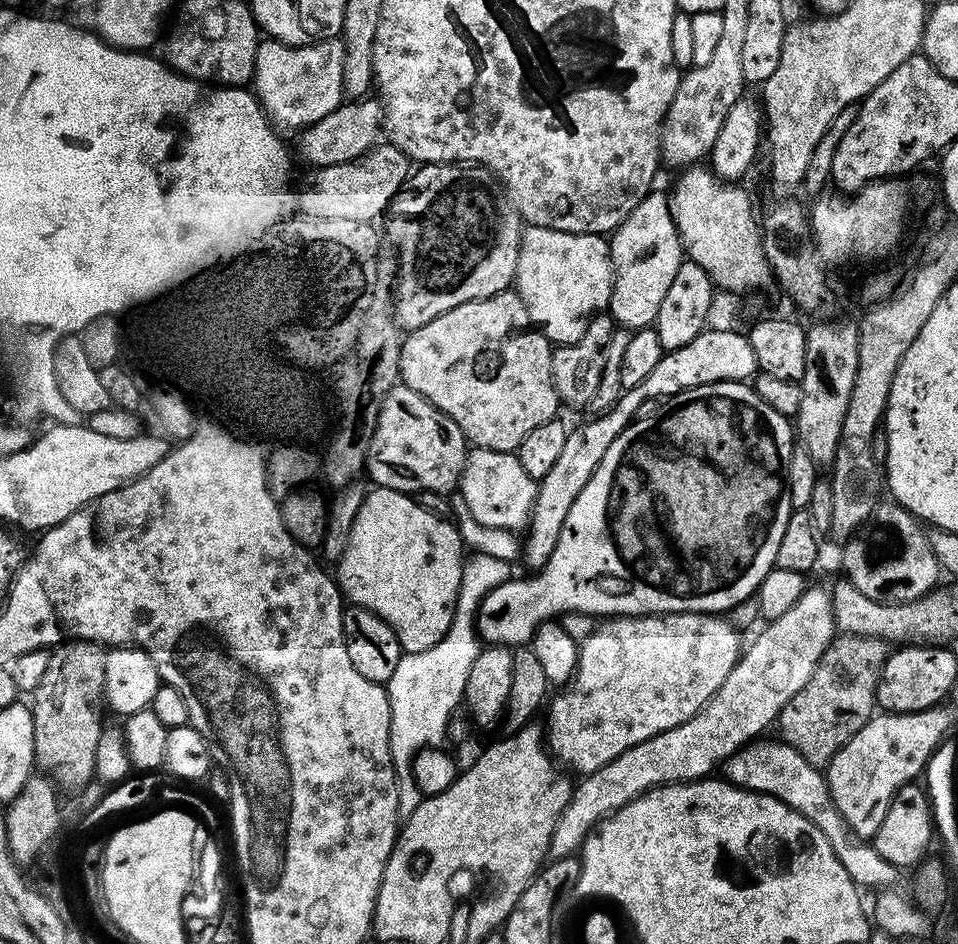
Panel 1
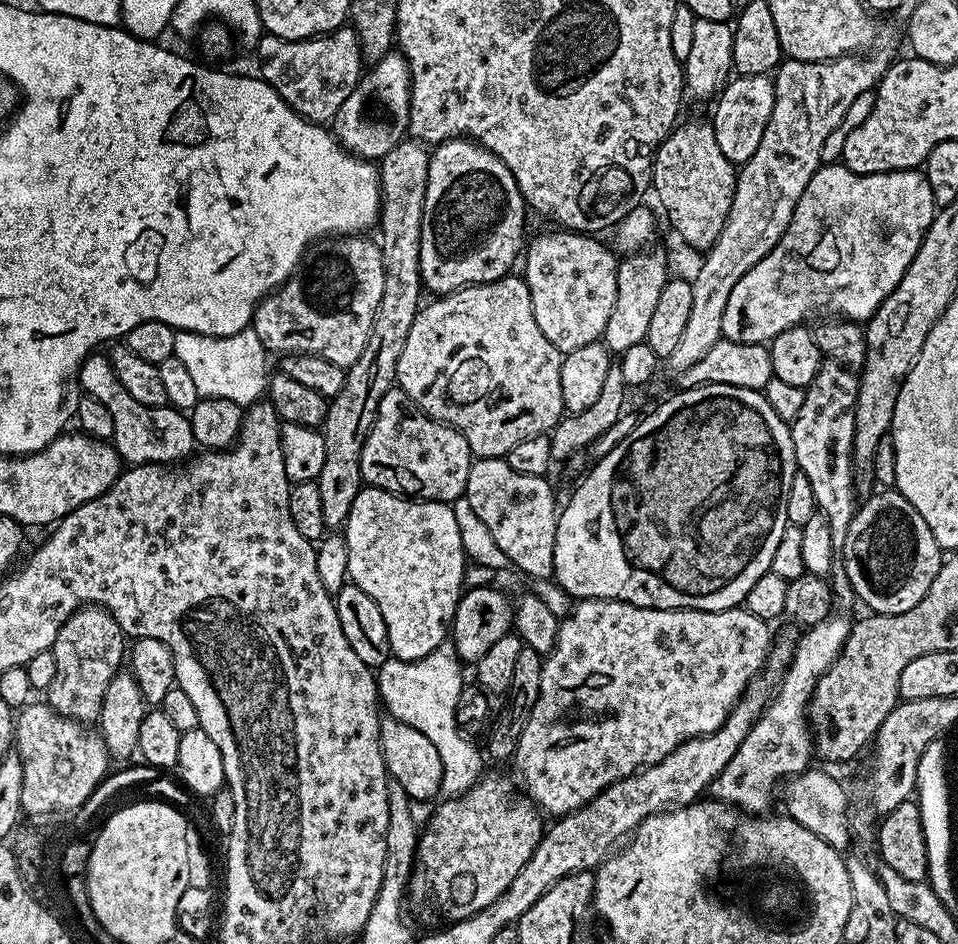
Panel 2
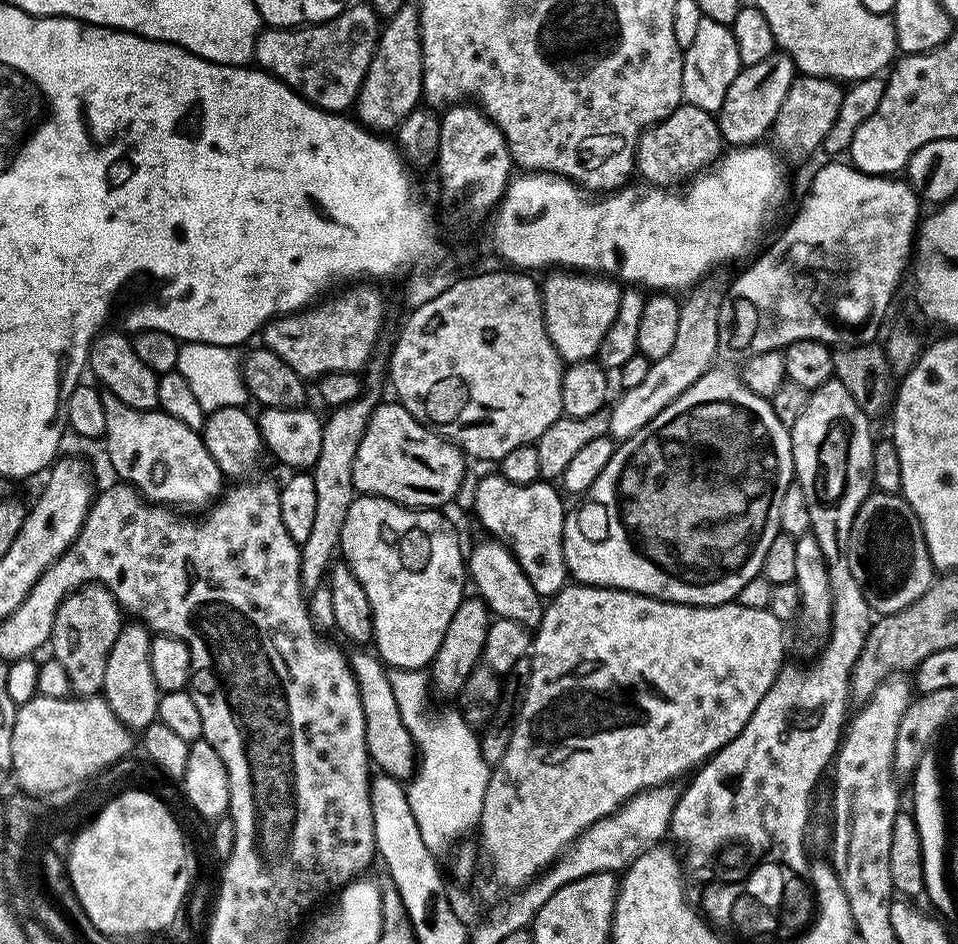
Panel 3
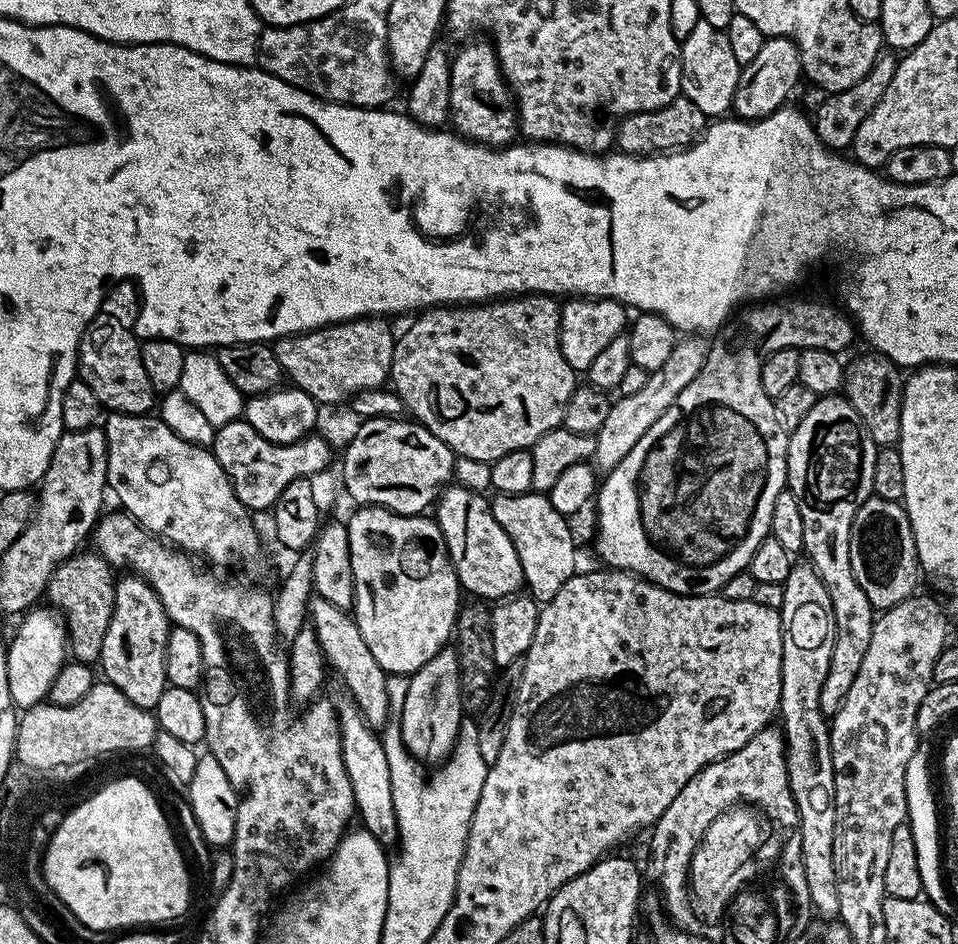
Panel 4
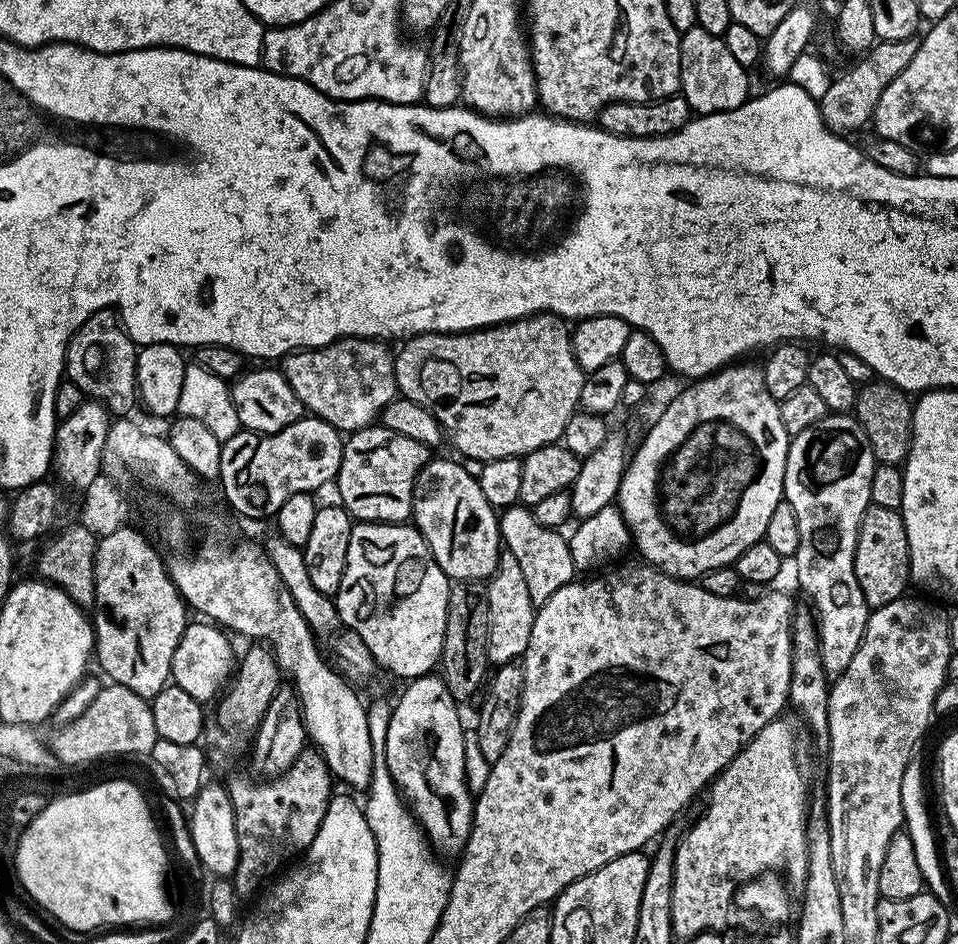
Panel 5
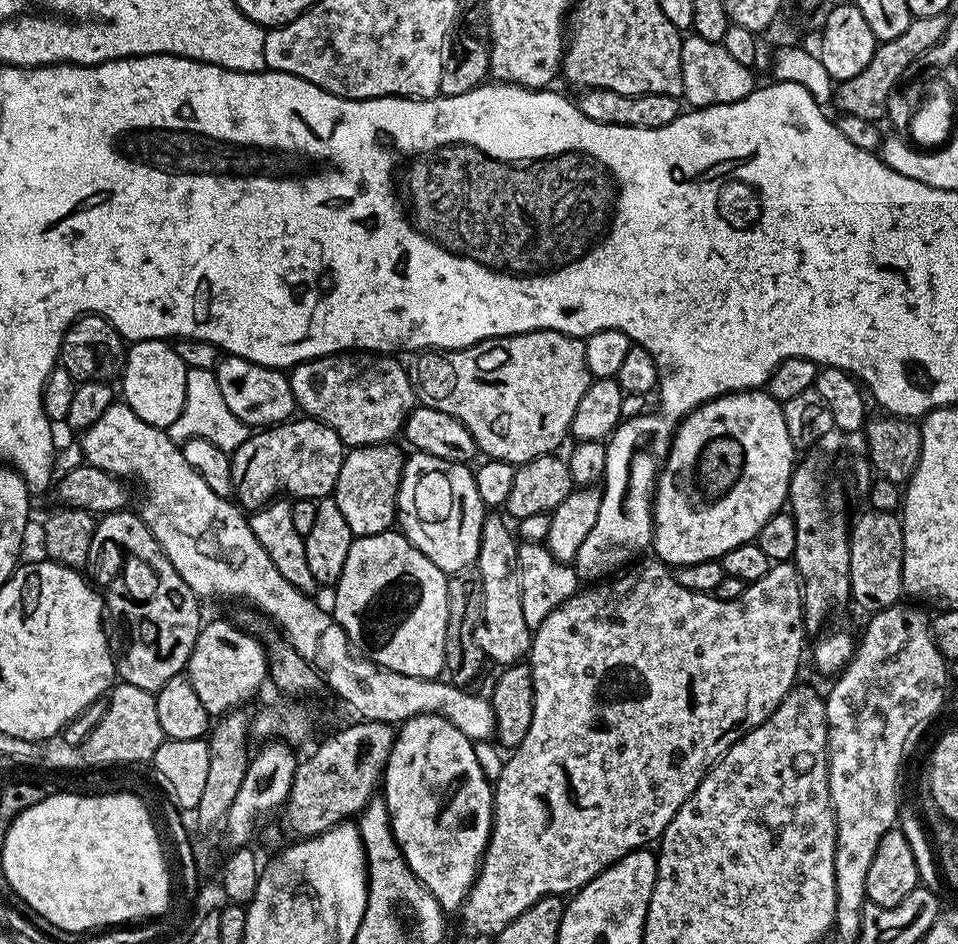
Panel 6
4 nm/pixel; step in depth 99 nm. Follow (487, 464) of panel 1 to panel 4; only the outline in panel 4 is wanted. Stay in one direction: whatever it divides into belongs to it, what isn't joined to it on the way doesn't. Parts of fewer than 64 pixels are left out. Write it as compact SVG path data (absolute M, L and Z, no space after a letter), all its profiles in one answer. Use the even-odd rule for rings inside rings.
M523 492L517 496L497 495L491 501L490 507L498 526L506 530L510 542L514 542L514 550L518 554L518 562L522 562L522 574L527 591L533 600L537 602L547 602L562 590L562 586L571 576L576 575L578 565L576 565L576 544L572 541L572 532L568 529L569 521L554 506L550 506L547 495L539 492Z

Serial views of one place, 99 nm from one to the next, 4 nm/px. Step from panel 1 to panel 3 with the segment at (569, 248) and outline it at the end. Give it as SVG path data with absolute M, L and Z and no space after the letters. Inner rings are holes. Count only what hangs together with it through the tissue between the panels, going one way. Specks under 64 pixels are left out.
M552 270L545 276L548 277L540 284L540 297L550 342L554 342L561 360L568 364L593 359L602 338L606 338L606 330L610 330L610 322L614 322L614 317L618 314L621 285L615 279L600 274L585 274L579 270Z

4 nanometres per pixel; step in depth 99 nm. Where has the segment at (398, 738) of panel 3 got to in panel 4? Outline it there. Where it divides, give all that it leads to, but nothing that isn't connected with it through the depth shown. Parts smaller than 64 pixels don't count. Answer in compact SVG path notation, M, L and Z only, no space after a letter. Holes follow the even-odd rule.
M317 595L309 599L308 614L311 627L316 630L320 649L324 651L327 667L331 671L333 668L340 675L341 682L348 687L347 695L359 706L364 721L373 730L383 729L389 723L390 715L386 690L389 673L384 672L374 659L374 654L370 654L370 646L366 646L362 639L362 630L358 630L355 619L345 609L334 606L331 602L326 602L326 598Z

